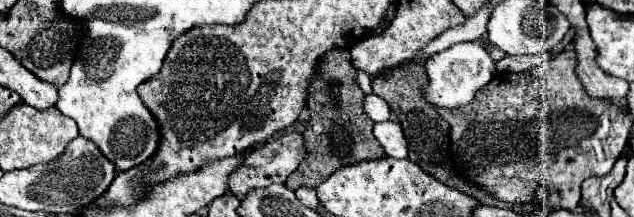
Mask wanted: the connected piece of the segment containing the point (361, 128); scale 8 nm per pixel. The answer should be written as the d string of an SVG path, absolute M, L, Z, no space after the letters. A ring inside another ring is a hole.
M335 47L317 61L315 75L309 83L307 111L309 111L309 121L303 127L307 155L301 161L301 165L287 177L285 187L315 189L319 183L323 183L323 179L327 179L327 175L331 175L331 171L343 165L367 159L379 159L385 155L371 133L373 121L363 111L363 91L355 83L355 71L351 65L349 49Z

